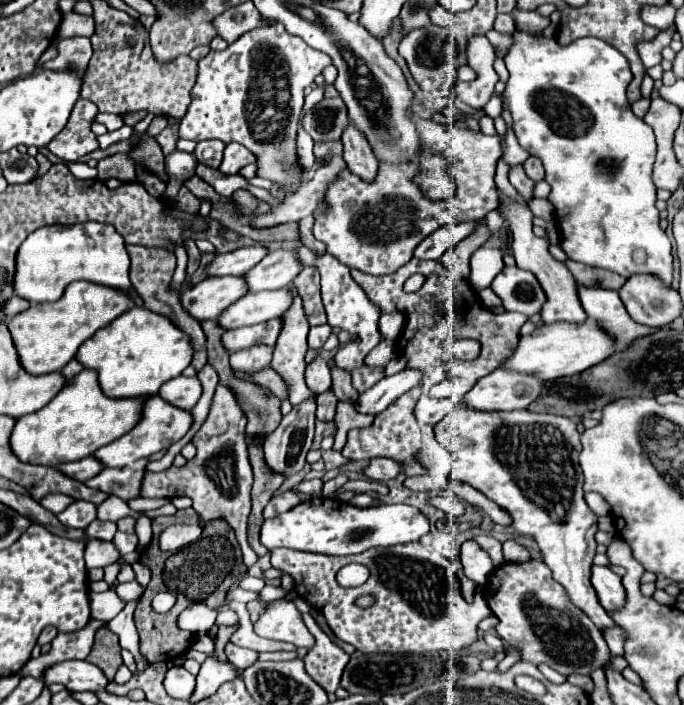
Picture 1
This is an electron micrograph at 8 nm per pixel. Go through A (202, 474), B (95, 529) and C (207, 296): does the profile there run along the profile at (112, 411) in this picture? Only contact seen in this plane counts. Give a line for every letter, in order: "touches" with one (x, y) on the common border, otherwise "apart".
A: apart
B: apart
C: apart

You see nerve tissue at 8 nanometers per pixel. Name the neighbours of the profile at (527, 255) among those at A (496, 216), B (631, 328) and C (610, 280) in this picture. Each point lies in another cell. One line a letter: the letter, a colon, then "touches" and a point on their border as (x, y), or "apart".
A: touches (503, 214)
B: touches (581, 302)
C: touches (571, 273)

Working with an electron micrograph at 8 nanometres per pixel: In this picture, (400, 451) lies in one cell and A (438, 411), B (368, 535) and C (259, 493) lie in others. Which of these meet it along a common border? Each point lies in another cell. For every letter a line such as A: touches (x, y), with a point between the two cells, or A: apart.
A: touches (414, 409)
B: apart
C: apart

